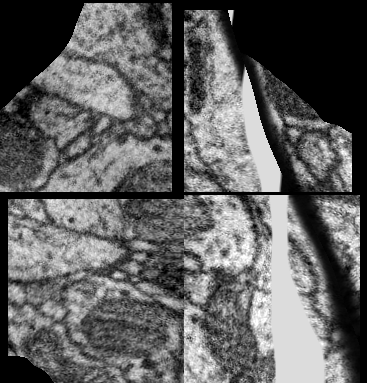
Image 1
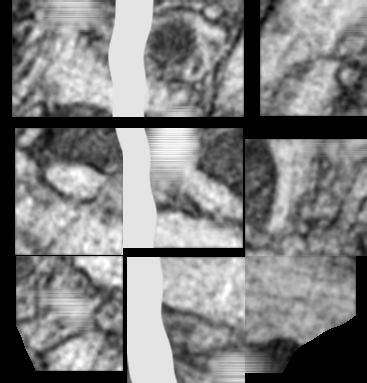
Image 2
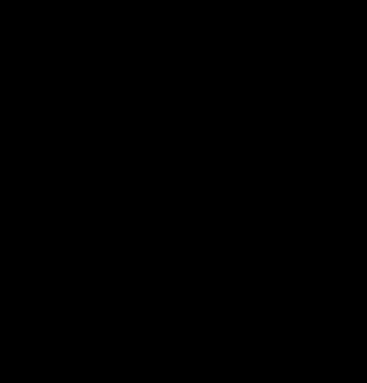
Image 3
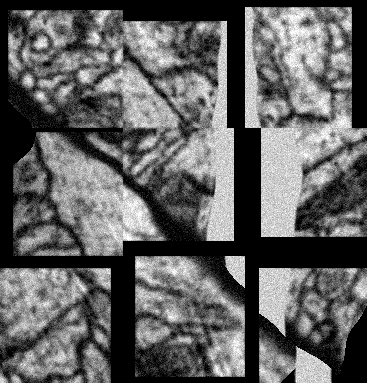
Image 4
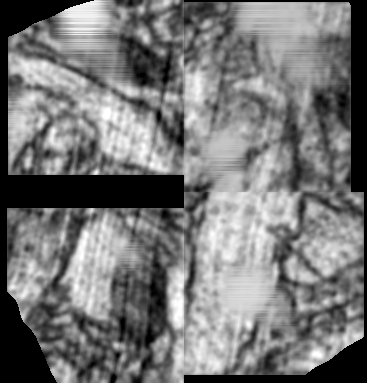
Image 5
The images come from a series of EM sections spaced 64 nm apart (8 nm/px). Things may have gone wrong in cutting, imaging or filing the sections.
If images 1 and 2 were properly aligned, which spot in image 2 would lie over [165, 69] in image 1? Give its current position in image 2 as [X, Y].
[342, 252]

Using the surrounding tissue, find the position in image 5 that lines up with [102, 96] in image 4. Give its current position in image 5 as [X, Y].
[118, 320]

